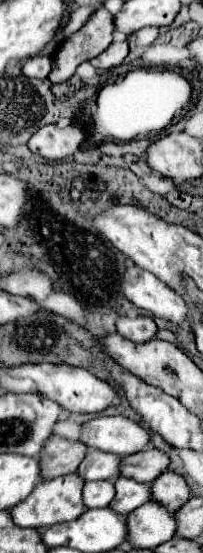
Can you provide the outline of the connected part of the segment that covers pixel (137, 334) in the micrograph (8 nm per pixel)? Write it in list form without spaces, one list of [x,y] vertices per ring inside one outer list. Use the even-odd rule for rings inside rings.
[[[139,315],[135,319],[131,317],[119,317],[117,319],[117,331],[129,339],[129,341],[135,341],[135,343],[145,343],[149,339],[155,337],[157,333],[157,325],[153,321],[153,317],[147,317],[147,315]]]

